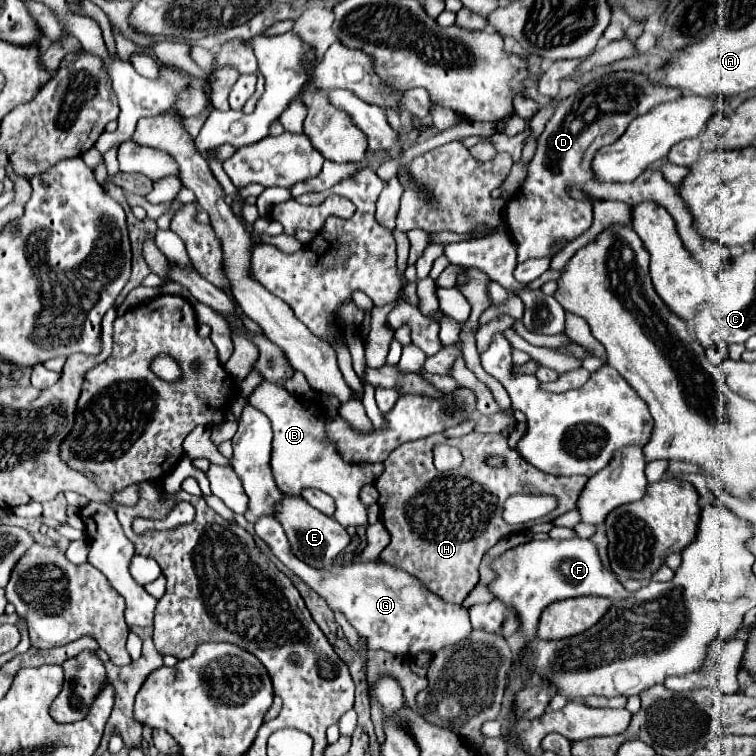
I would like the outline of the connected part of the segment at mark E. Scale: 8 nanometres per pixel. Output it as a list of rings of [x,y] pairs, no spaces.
[[[285,495],[283,505],[279,505],[277,521],[281,521],[281,525],[287,529],[287,537],[289,537],[295,557],[299,557],[303,563],[307,563],[315,569],[329,567],[333,557],[351,543],[351,537],[345,531],[345,527],[341,527],[333,517],[327,517],[327,515],[319,513],[317,509],[311,509],[307,505],[307,501],[301,501],[301,497]]]

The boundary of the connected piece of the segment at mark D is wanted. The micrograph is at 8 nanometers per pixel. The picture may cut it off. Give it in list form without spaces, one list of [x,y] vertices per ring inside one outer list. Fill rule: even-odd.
[[[615,71],[587,83],[585,87],[581,87],[579,91],[571,93],[569,97],[561,99],[555,105],[551,119],[545,123],[545,131],[537,139],[537,151],[527,167],[527,177],[519,193],[507,201],[507,209],[505,209],[507,227],[511,231],[511,237],[517,243],[519,263],[533,257],[547,257],[551,251],[551,243],[555,239],[569,243],[571,239],[575,239],[577,235],[581,235],[585,229],[588,229],[593,220],[591,199],[623,201],[633,207],[639,205],[641,201],[655,201],[657,205],[665,207],[671,213],[685,247],[693,253],[693,257],[701,265],[709,265],[711,269],[721,269],[729,261],[731,255],[725,245],[721,245],[719,241],[703,239],[701,233],[697,233],[693,215],[689,213],[677,187],[665,181],[663,173],[659,171],[659,163],[647,167],[637,177],[637,181],[629,181],[629,183],[603,183],[603,181],[597,181],[595,173],[591,171],[591,161],[597,149],[617,141],[637,115],[651,111],[659,103],[673,101],[679,95],[681,95],[679,89],[671,89],[665,85],[657,87],[643,73]],[[569,187],[581,189],[589,199],[575,201],[567,193]]]

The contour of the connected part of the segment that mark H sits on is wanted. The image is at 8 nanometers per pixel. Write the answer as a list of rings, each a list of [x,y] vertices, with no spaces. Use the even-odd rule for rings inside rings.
[[[443,433],[431,435],[427,439],[411,441],[401,447],[397,447],[385,461],[383,461],[383,473],[375,481],[375,487],[379,491],[379,507],[381,507],[381,521],[391,533],[391,543],[381,551],[381,561],[397,565],[407,569],[411,575],[421,579],[433,593],[443,597],[451,603],[461,603],[469,591],[477,585],[479,575],[479,563],[487,549],[491,549],[497,541],[503,537],[509,537],[511,533],[523,531],[523,525],[509,525],[503,521],[503,503],[509,495],[515,493],[551,493],[559,499],[559,507],[551,513],[551,521],[575,507],[575,501],[579,493],[583,491],[587,483],[587,477],[551,477],[547,473],[539,473],[533,465],[527,465],[515,453],[513,447],[507,447],[507,439],[503,435],[481,435],[481,433],[469,433],[459,439],[447,439]],[[437,443],[449,443],[463,453],[463,465],[451,473],[441,473],[433,465],[433,447]],[[489,457],[503,457],[503,465],[493,467],[487,463]]]

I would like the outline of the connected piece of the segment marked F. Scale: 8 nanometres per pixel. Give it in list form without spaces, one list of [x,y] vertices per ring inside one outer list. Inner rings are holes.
[[[579,537],[565,541],[531,541],[527,545],[519,545],[519,549],[509,549],[497,561],[493,561],[493,569],[497,573],[497,581],[489,587],[499,601],[519,613],[525,645],[537,637],[537,621],[549,603],[579,595],[599,595],[611,601],[621,601],[633,595],[623,587],[621,581],[617,581],[613,571],[603,567],[595,543]]]

